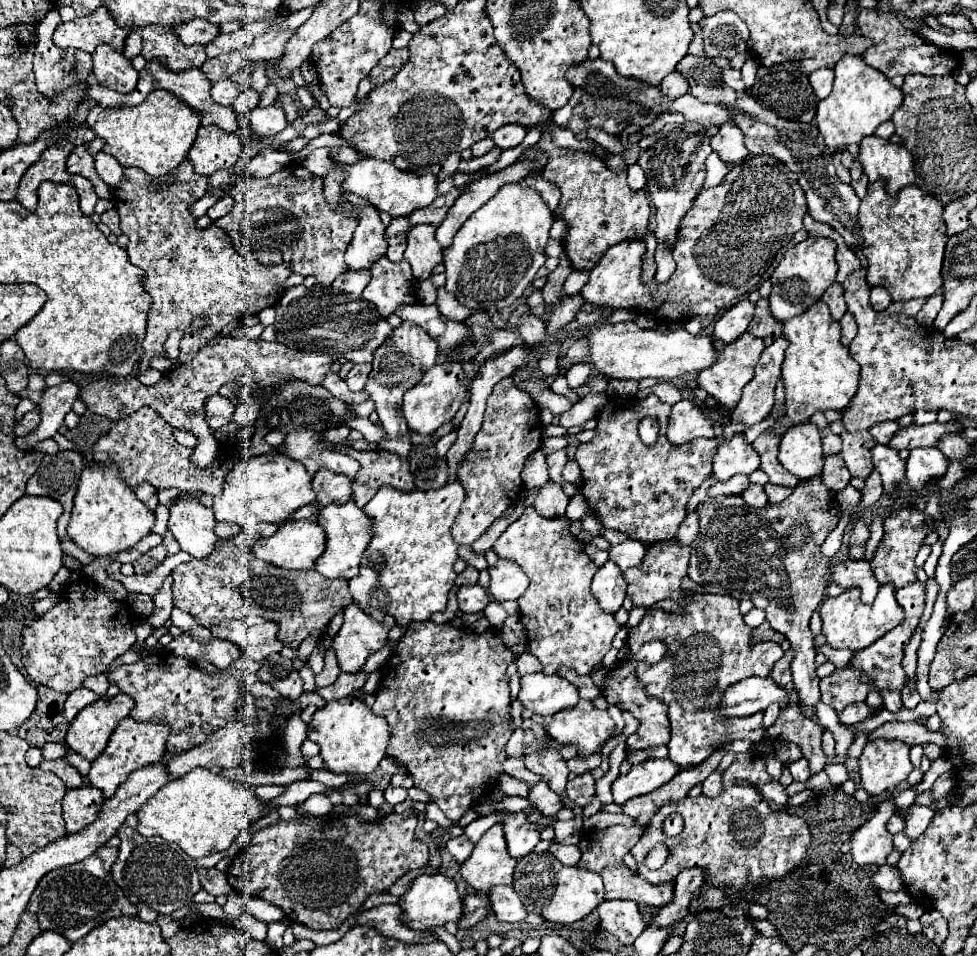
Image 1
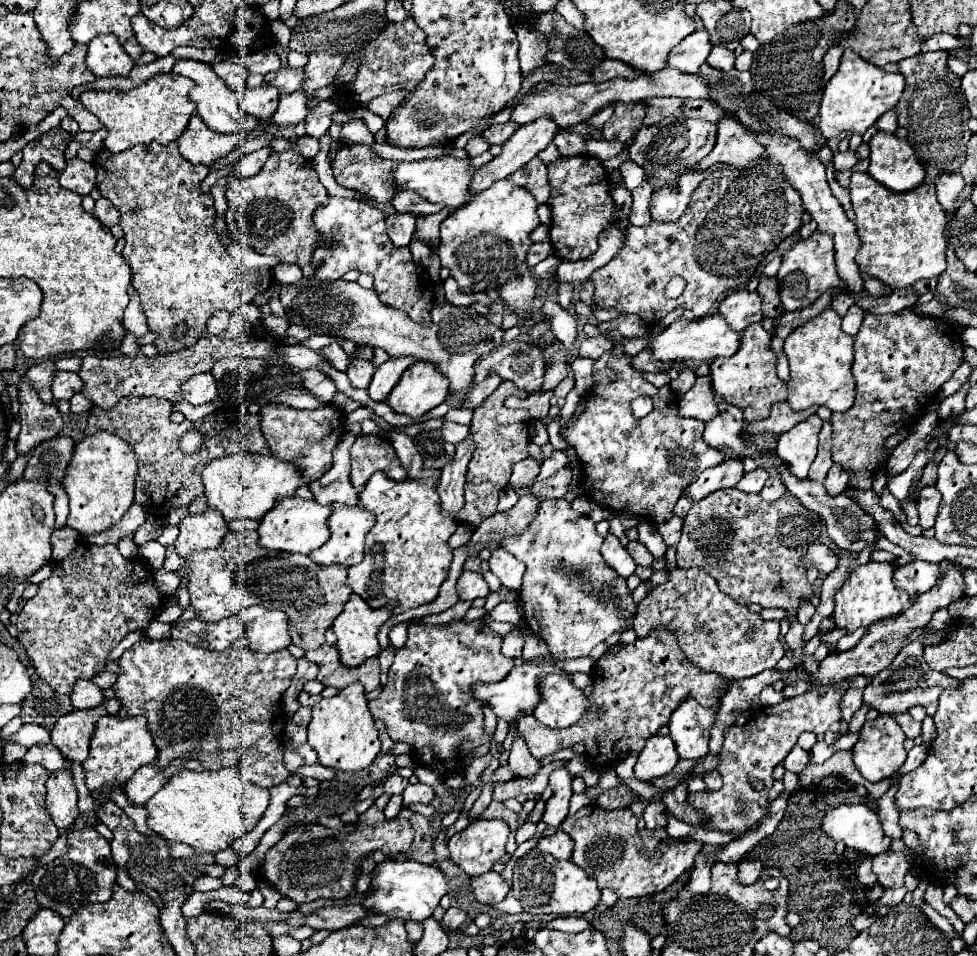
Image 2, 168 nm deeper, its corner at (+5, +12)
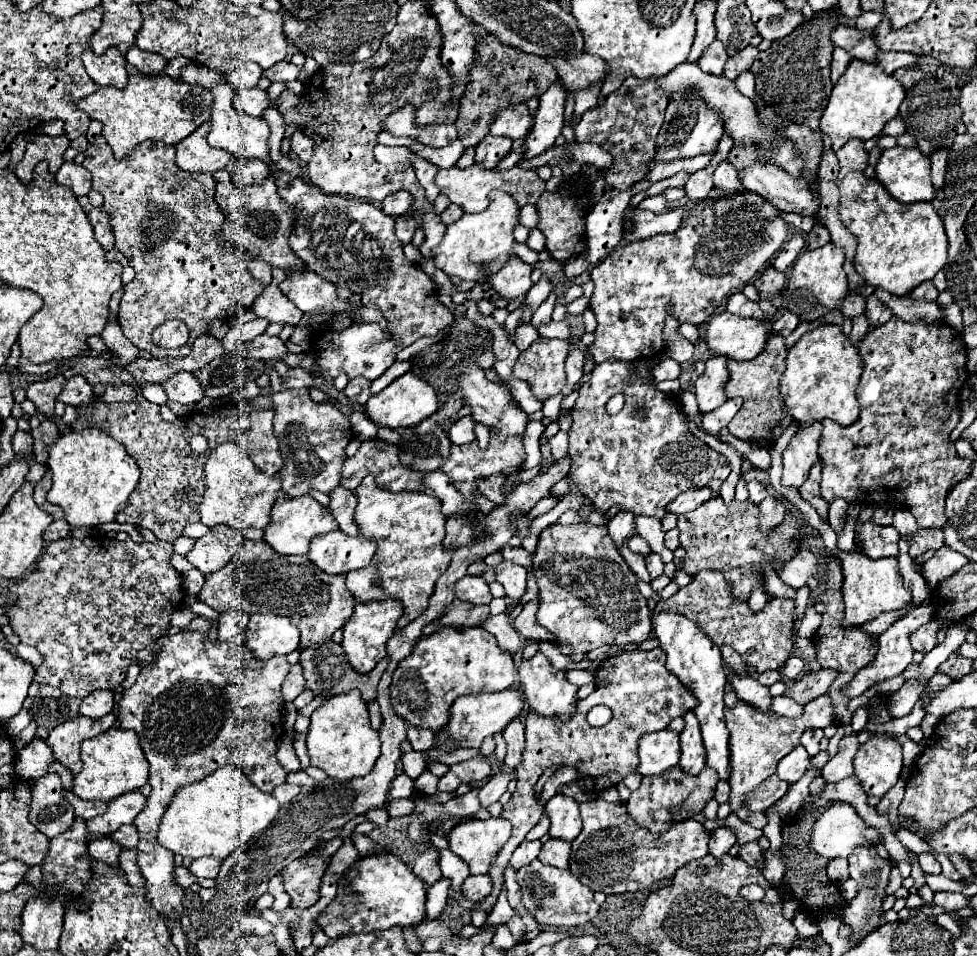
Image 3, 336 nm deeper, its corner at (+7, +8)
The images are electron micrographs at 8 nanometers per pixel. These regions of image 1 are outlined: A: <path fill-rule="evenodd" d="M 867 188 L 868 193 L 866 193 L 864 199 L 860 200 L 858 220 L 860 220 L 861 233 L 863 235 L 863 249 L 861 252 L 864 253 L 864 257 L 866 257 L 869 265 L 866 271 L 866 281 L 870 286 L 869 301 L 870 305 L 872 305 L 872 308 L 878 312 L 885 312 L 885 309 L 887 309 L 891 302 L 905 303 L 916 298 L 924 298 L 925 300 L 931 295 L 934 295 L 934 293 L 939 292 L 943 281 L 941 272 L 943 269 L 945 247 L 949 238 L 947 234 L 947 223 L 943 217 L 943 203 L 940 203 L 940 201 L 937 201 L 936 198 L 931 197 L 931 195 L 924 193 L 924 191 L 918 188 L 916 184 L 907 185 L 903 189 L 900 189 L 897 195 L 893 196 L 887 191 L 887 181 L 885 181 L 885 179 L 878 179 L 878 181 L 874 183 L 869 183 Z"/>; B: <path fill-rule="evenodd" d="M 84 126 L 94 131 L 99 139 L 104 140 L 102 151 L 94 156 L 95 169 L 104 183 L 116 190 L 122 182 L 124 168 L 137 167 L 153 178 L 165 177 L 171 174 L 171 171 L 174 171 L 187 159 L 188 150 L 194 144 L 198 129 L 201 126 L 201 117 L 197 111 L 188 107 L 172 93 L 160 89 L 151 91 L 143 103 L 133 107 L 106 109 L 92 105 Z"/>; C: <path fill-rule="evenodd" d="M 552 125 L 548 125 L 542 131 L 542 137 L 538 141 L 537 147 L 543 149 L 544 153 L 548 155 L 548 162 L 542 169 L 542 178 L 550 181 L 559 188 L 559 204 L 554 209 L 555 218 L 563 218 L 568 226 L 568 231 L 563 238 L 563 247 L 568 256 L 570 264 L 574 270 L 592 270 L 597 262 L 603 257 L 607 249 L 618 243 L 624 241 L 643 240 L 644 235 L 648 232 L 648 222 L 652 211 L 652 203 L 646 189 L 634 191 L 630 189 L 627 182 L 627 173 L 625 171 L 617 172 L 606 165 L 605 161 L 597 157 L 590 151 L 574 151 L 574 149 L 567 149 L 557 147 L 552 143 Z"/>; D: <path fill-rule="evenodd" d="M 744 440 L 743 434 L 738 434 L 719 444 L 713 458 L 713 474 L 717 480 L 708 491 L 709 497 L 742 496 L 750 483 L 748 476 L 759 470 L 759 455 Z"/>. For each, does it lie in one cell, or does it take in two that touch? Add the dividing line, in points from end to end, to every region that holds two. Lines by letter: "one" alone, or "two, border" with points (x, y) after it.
A: two, border (870, 286), (881, 286), (892, 301)
B: two, border (102, 152), (113, 156), (123, 168)
C: one
D: two, border (748, 475), (736, 473), (725, 480), (717, 480)

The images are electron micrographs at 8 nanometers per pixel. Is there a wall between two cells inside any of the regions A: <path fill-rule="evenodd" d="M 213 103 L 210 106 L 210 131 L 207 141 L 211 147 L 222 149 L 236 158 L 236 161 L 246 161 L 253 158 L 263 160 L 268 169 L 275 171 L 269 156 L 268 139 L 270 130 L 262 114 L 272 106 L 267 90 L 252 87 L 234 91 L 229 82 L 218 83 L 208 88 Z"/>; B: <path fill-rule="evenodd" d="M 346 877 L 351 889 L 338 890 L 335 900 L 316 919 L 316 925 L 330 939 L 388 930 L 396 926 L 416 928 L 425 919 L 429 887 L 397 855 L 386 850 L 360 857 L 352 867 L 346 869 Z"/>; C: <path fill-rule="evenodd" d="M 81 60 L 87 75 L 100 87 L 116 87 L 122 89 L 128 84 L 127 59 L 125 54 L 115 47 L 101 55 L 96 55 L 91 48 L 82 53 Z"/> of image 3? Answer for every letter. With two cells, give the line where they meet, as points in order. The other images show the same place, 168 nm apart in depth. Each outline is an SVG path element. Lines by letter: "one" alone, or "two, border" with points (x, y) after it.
A: two, border (235, 91), (233, 103), (243, 112), (251, 116), (261, 117)
B: one
C: one

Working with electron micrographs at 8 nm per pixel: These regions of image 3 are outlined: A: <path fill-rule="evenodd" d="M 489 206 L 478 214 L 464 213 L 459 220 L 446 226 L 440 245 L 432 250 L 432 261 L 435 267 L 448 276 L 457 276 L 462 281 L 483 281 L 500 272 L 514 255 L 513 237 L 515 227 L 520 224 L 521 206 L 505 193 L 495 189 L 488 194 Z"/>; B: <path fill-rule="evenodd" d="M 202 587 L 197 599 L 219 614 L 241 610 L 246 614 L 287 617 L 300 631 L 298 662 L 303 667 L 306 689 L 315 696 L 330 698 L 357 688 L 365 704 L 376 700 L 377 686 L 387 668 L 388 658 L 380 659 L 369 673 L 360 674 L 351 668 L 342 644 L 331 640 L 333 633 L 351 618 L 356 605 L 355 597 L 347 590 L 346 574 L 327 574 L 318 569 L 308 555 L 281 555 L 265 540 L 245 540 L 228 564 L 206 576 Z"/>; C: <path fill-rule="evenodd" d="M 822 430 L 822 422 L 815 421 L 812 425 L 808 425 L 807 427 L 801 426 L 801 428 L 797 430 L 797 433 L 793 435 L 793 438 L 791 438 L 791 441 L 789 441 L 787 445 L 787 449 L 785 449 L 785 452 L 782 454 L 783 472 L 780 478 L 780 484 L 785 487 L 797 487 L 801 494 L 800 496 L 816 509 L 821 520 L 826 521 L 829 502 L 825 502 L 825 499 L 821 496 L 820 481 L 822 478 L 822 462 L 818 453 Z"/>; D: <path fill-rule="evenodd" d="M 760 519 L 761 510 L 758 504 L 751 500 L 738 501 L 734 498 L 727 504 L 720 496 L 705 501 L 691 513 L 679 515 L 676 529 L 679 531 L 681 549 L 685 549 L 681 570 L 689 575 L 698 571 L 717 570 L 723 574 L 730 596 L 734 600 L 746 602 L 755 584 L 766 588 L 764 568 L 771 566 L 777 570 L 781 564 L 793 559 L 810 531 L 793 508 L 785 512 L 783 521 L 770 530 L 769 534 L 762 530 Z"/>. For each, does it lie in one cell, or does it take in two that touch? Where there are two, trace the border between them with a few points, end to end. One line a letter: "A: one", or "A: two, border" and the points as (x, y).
A: one
B: two, border (330, 640), (325, 640), (300, 650)
C: two, border (819, 460), (809, 469), (808, 475), (798, 489)
D: one

